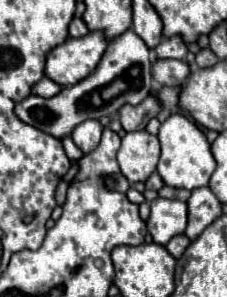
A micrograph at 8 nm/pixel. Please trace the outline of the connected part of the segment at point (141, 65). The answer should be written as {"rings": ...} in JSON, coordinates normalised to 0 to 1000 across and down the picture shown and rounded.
{"rings":[[[573,94],[476,148],[432,229],[396,256],[379,256],[335,290],[273,296],[273,310],[238,330],[167,330],[141,316],[132,330],[70,350],[70,384],[97,397],[97,411],[132,411],[203,451],[282,465],[308,451],[308,438],[326,438],[326,424],[344,424],[344,411],[388,397],[432,404],[449,391],[511,391],[555,343],[626,343],[626,330],[643,330],[670,296],[661,222],[670,209],[652,155]]]}

